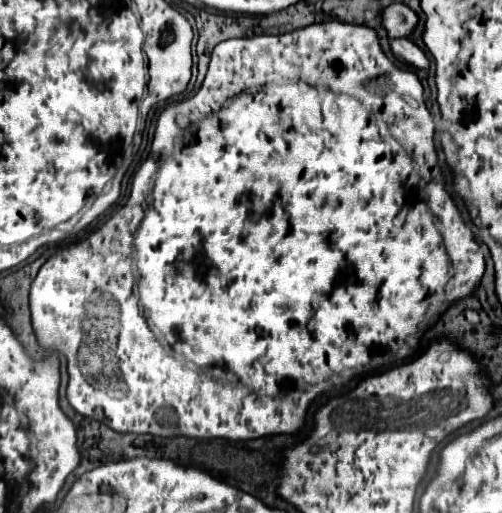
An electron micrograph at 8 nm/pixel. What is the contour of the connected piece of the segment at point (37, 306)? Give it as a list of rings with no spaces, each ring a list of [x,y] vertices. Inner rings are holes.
[[[327,21],[327,23],[313,23],[313,25],[309,25],[309,27],[303,27],[303,29],[295,29],[295,31],[291,31],[291,33],[283,33],[283,35],[257,35],[257,37],[251,37],[251,39],[227,39],[227,41],[223,41],[223,43],[219,43],[219,45],[217,45],[217,47],[215,47],[215,49],[213,49],[213,53],[211,53],[211,61],[209,61],[209,71],[207,71],[207,75],[205,75],[205,81],[203,81],[203,85],[201,85],[201,87],[199,87],[199,91],[197,91],[197,93],[195,93],[195,95],[193,95],[193,96],[192,96],[192,97],[189,97],[189,98],[184,98],[184,99],[182,99],[182,100],[179,100],[179,101],[175,101],[175,102],[171,102],[171,103],[169,103],[169,104],[168,104],[168,105],[167,105],[167,107],[168,107],[168,108],[167,108],[167,107],[166,107],[166,108],[165,108],[165,110],[164,110],[164,111],[163,111],[163,112],[162,112],[162,113],[161,113],[161,114],[160,114],[160,116],[159,116],[159,118],[158,118],[158,120],[157,120],[157,123],[156,123],[156,129],[155,129],[155,133],[154,133],[154,137],[153,137],[153,141],[152,141],[152,144],[151,144],[151,149],[150,149],[150,153],[149,153],[149,155],[148,155],[148,157],[147,157],[147,158],[146,158],[146,161],[145,161],[145,162],[144,162],[144,163],[143,163],[143,164],[142,164],[142,165],[141,165],[141,166],[140,166],[140,167],[139,167],[139,169],[138,169],[138,170],[137,170],[137,171],[136,171],[136,172],[135,172],[135,174],[134,174],[134,176],[133,176],[133,181],[132,181],[132,189],[131,189],[131,193],[130,193],[130,196],[129,196],[129,198],[128,198],[128,201],[127,201],[127,202],[126,202],[126,204],[125,204],[125,205],[123,205],[123,206],[122,206],[122,207],[120,207],[120,208],[119,208],[119,209],[118,209],[118,210],[117,210],[117,211],[116,211],[116,212],[115,212],[115,215],[113,215],[113,217],[111,217],[111,219],[109,219],[109,221],[107,221],[107,223],[103,223],[103,224],[102,224],[102,225],[100,225],[100,227],[99,227],[99,228],[96,228],[96,229],[95,229],[95,230],[94,230],[94,231],[93,231],[93,232],[92,232],[92,233],[91,233],[91,235],[89,235],[89,237],[87,237],[87,239],[83,239],[83,241],[79,241],[79,243],[75,243],[75,245],[69,245],[69,247],[65,247],[65,249],[61,249],[61,251],[57,251],[57,253],[55,253],[55,255],[53,255],[53,257],[49,257],[49,259],[47,259],[47,261],[45,261],[45,263],[43,263],[43,267],[41,267],[41,269],[39,269],[39,273],[37,273],[37,277],[35,277],[35,281],[33,281],[33,285],[31,285],[31,299],[29,299],[29,305],[31,305],[31,321],[33,321],[33,331],[35,331],[35,337],[37,337],[37,341],[39,341],[39,345],[41,345],[41,347],[43,347],[43,349],[47,349],[47,351],[57,351],[57,353],[61,353],[61,355],[65,355],[65,357],[67,357],[67,373],[69,373],[69,385],[67,385],[67,399],[69,399],[69,403],[71,403],[71,407],[73,407],[73,409],[75,409],[75,411],[77,411],[77,413],[79,413],[79,415],[83,415],[83,417],[89,417],[89,419],[95,419],[95,421],[99,421],[99,423],[105,423],[105,425],[107,425],[107,427],[111,427],[111,429],[113,429],[113,431],[117,431],[117,433],[137,433],[137,435],[145,435],[145,433],[149,433],[149,435],[159,435],[159,437],[177,437],[177,435],[183,435],[183,437],[191,437],[191,439],[215,439],[215,437],[219,437],[219,439],[229,439],[229,441],[247,441],[247,439],[259,439],[259,437],[267,437],[267,435],[295,435],[295,433],[299,433],[299,431],[301,431],[301,427],[303,427],[303,423],[305,423],[305,415],[307,415],[307,409],[309,409],[309,405],[310,405],[310,403],[311,403],[311,402],[312,402],[312,401],[314,401],[314,399],[315,399],[315,398],[310,398],[310,399],[309,399],[309,395],[305,395],[305,391],[309,391],[309,389],[317,389],[317,391],[320,391],[320,393],[326,393],[326,392],[329,392],[329,391],[330,391],[330,390],[331,390],[331,389],[333,389],[333,388],[338,388],[338,387],[341,387],[341,386],[343,386],[343,385],[345,385],[345,384],[347,384],[347,383],[348,383],[348,382],[349,382],[349,381],[350,381],[350,380],[351,380],[351,379],[352,379],[352,378],[353,378],[353,377],[354,377],[354,376],[355,376],[355,375],[360,375],[360,374],[361,374],[361,373],[362,373],[362,374],[361,374],[361,375],[364,375],[364,374],[366,374],[366,373],[371,373],[371,371],[377,371],[377,369],[381,369],[381,367],[389,367],[389,365],[393,365],[393,363],[397,363],[397,361],[401,361],[401,359],[405,359],[405,357],[409,357],[409,355],[413,355],[413,353],[415,353],[415,351],[417,351],[417,349],[419,349],[419,341],[421,341],[421,337],[423,337],[423,333],[425,333],[425,331],[427,331],[427,329],[431,329],[431,327],[433,327],[433,325],[435,325],[435,323],[437,323],[437,321],[439,321],[439,317],[441,317],[441,315],[443,315],[443,313],[445,313],[445,311],[447,311],[447,307],[451,307],[451,305],[453,305],[453,303],[457,303],[457,301],[461,301],[461,299],[465,299],[465,297],[469,297],[469,295],[473,295],[473,291],[475,291],[475,289],[477,289],[477,287],[479,287],[479,283],[481,283],[481,277],[483,277],[483,273],[485,273],[485,257],[483,257],[483,251],[481,251],[481,247],[479,247],[479,245],[477,245],[477,241],[475,241],[475,237],[473,237],[473,231],[471,231],[471,229],[469,229],[469,227],[467,227],[467,225],[465,225],[465,221],[463,221],[463,219],[461,219],[461,213],[459,213],[459,209],[457,209],[457,205],[455,205],[455,203],[453,203],[453,199],[451,199],[451,197],[449,197],[449,193],[447,193],[447,189],[445,189],[445,177],[443,177],[443,171],[441,171],[441,167],[439,167],[439,161],[437,161],[437,159],[439,159],[439,157],[437,157],[437,149],[435,149],[435,143],[433,143],[433,135],[435,135],[435,123],[433,123],[433,117],[431,117],[431,113],[429,113],[429,109],[427,109],[427,105],[425,105],[425,95],[423,95],[423,85],[421,85],[421,81],[419,81],[419,77],[417,77],[417,75],[415,75],[415,73],[411,73],[411,71],[403,71],[403,69],[399,69],[399,67],[397,67],[397,65],[395,65],[395,63],[393,63],[393,61],[389,61],[389,59],[387,59],[387,55],[385,55],[385,53],[383,53],[383,49],[381,49],[381,45],[379,45],[379,37],[377,37],[377,31],[375,31],[375,29],[371,29],[371,27],[365,27],[365,25],[351,25],[351,23],[343,23],[343,21]],[[185,363],[193,363],[193,365],[195,365],[195,367],[199,367],[199,369],[207,369],[207,367],[221,367],[221,369],[225,369],[225,373],[227,373],[227,375],[225,375],[225,377],[227,377],[227,379],[223,379],[223,381],[215,381],[215,379],[211,379],[211,377],[209,377],[209,375],[205,375],[205,373],[201,373],[201,371],[199,371],[199,369],[189,369],[189,367],[185,367]]]

